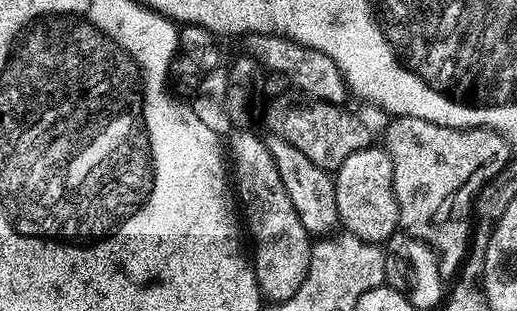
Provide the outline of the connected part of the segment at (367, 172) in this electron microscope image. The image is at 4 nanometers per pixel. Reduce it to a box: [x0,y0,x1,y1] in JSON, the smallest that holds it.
[334,147,399,243]

